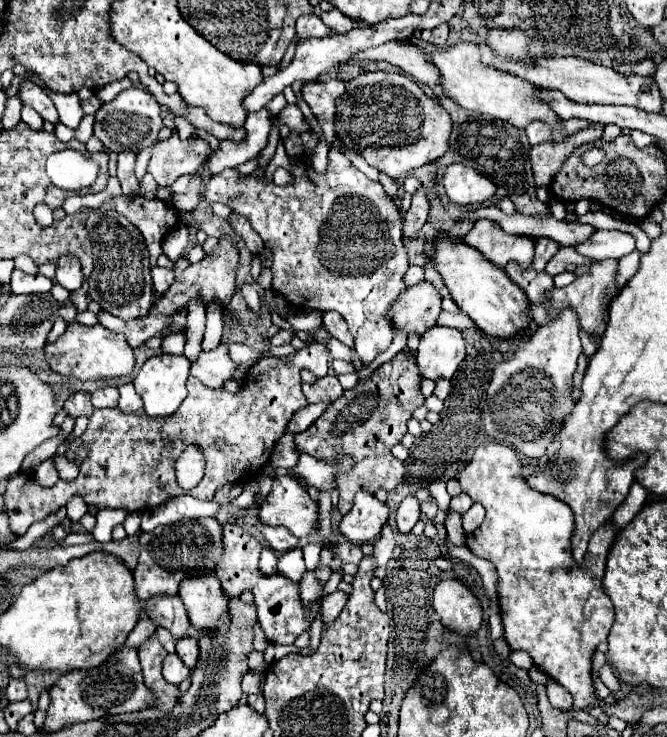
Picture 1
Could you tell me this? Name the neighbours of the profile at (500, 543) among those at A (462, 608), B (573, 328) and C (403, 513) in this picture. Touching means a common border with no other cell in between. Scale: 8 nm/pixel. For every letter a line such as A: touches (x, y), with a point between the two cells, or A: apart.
A: apart
B: touches (504, 444)
C: apart

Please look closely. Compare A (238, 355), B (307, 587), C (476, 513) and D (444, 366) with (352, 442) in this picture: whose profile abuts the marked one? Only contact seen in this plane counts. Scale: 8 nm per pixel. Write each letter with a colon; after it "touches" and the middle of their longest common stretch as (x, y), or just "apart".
A: apart
B: apart
C: apart
D: touches (418, 366)

